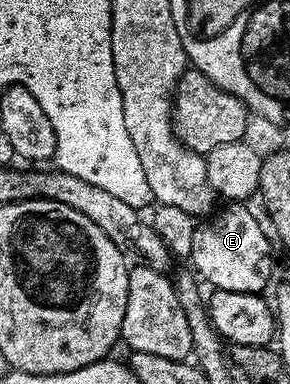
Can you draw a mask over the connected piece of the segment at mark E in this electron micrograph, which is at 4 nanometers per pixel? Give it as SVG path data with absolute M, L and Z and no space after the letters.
M236 205L236 206L233 206L233 207L236 207L236 208L234 208L233 211L228 211L228 212L226 212L225 215L220 215L220 216L218 216L219 214L217 214L215 217L209 218L209 219L207 220L207 222L205 222L205 223L208 223L208 222L209 222L208 224L205 225L205 227L204 227L204 224L203 224L203 225L200 225L200 226L197 226L196 232L194 233L194 245L192 246L192 253L191 253L191 256L190 256L190 263L193 263L193 265L191 264L191 266L194 268L195 274L196 274L197 276L199 276L199 278L200 278L201 280L203 280L203 282L204 282L205 284L213 283L211 286L212 286L213 288L215 288L215 290L217 290L217 291L233 291L234 293L260 293L260 292L263 292L263 291L265 290L263 287L267 285L267 283L268 283L268 278L270 278L271 275L272 275L272 247L271 247L270 244L268 244L268 235L269 235L269 232L266 230L266 227L265 227L265 231L266 231L266 232L264 232L264 227L263 227L263 225L260 224L259 221L256 220L255 217L252 216L250 212L248 212L248 211L243 211L243 209L240 208L240 207L243 207L243 206Z

